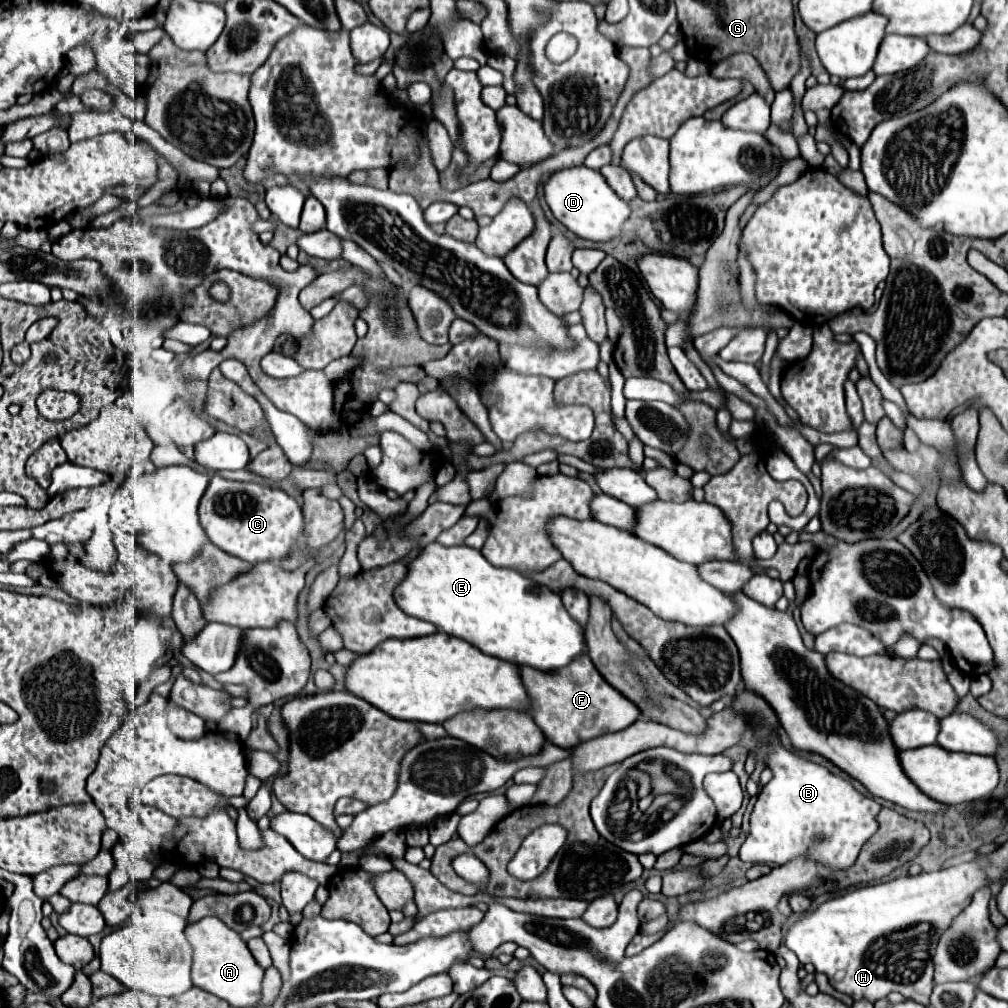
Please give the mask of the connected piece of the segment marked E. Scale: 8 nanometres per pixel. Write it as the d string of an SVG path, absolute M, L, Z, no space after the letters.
M437 541L425 545L419 551L417 559L413 559L413 563L409 561L407 575L403 577L401 585L397 585L397 589L393 591L393 599L403 613L415 619L429 621L439 631L459 637L487 655L493 655L517 665L529 665L539 671L561 669L573 657L585 651L583 629L581 625L577 625L577 621L573 621L567 615L561 603L561 597L557 593L529 581L515 569L493 567L477 549L471 549L467 545L443 547Z

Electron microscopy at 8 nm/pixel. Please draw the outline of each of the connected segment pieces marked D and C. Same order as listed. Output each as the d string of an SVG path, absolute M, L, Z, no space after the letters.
M585 165L561 169L551 173L543 185L545 201L559 223L563 223L577 237L591 241L609 241L621 233L625 219L629 217L629 205L619 199L599 171L593 171Z
M219 475L211 477L201 497L199 523L213 545L251 565L269 559L283 559L303 533L301 507L283 489L261 483L227 481Z

